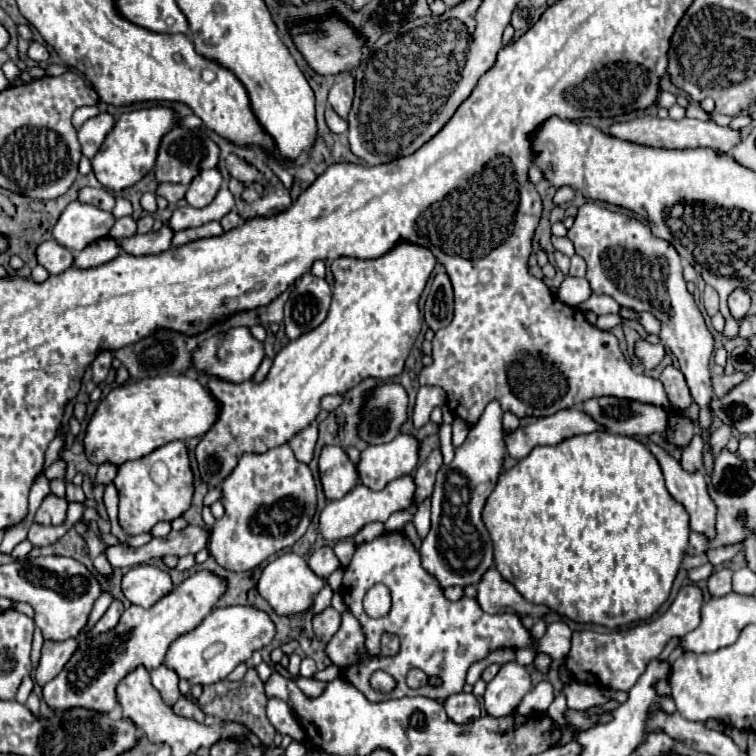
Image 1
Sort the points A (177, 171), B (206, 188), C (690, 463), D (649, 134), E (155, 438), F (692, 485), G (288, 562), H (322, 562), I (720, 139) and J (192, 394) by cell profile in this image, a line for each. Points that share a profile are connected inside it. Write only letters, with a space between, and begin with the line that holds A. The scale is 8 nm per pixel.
A
B
C
D I
E J
F
G
H

